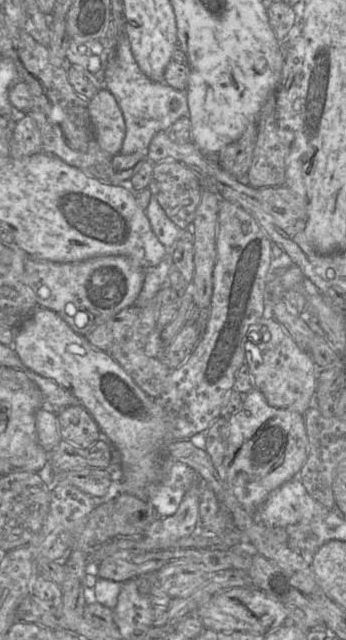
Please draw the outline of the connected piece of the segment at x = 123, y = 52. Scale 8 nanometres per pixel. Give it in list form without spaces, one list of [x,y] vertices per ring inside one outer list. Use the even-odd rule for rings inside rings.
[[[127,36],[116,41],[104,41],[109,47],[109,60],[105,70],[103,86],[115,97],[125,120],[125,138],[120,154],[128,155],[140,150],[148,150],[153,137],[159,132],[167,132],[181,117],[188,116],[186,91],[177,90],[164,82],[150,80],[138,66]],[[173,99],[179,101],[179,109],[171,110]]]

